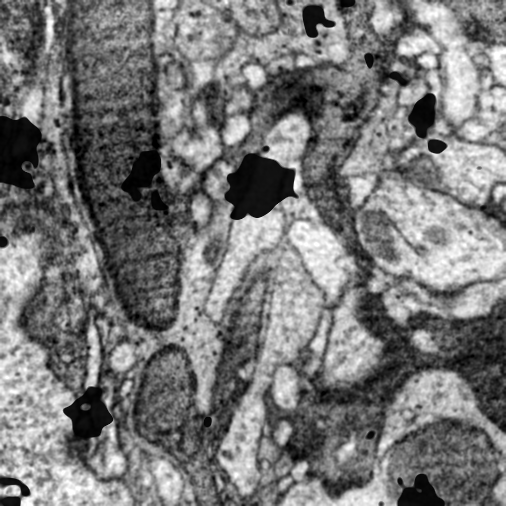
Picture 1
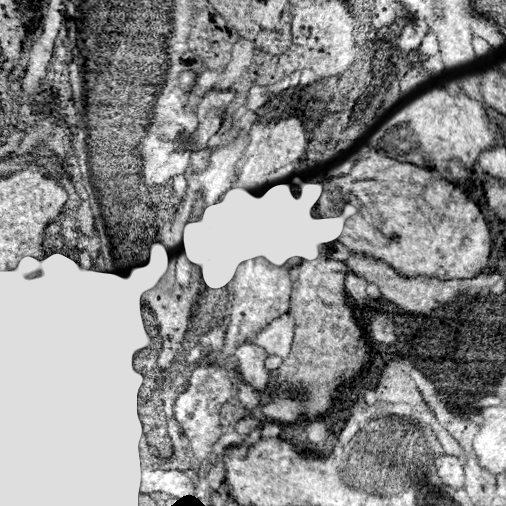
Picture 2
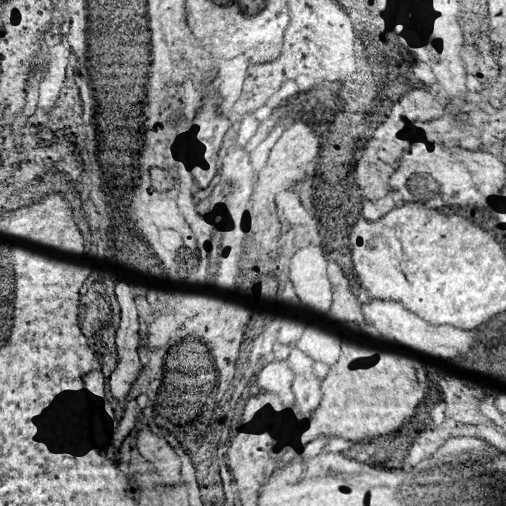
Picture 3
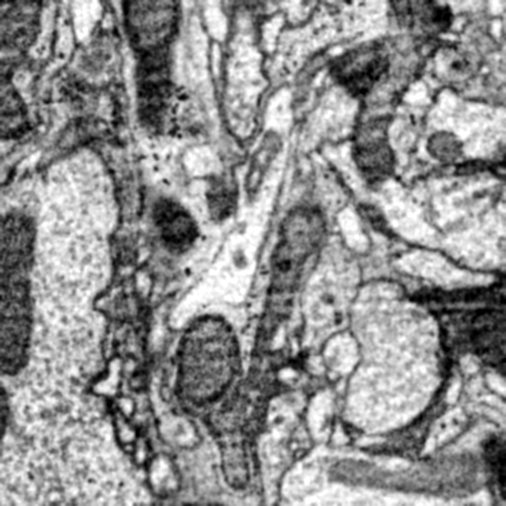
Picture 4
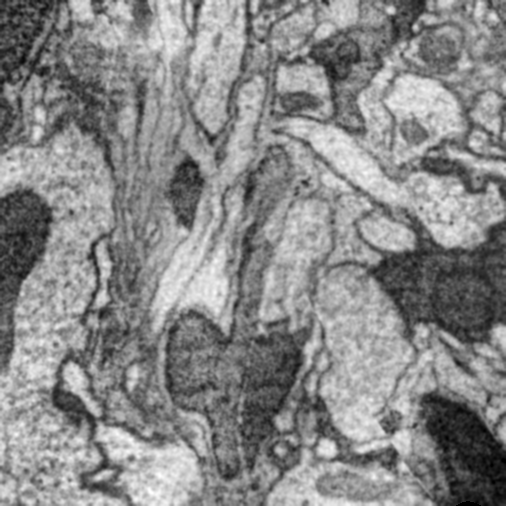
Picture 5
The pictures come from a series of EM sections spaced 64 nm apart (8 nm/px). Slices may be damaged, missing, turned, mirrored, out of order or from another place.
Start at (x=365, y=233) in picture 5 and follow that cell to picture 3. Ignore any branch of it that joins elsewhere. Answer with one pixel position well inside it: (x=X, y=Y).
(x=422, y=340)

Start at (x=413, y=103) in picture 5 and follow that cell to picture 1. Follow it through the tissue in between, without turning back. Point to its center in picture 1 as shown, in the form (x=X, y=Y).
(x=468, y=171)

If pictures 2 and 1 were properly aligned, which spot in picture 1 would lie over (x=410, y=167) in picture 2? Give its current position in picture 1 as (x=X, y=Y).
(x=428, y=191)

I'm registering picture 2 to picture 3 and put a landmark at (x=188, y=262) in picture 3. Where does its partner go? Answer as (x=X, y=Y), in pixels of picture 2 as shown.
(x=173, y=197)

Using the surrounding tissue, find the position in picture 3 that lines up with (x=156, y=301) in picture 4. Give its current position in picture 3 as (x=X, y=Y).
(x=141, y=304)

